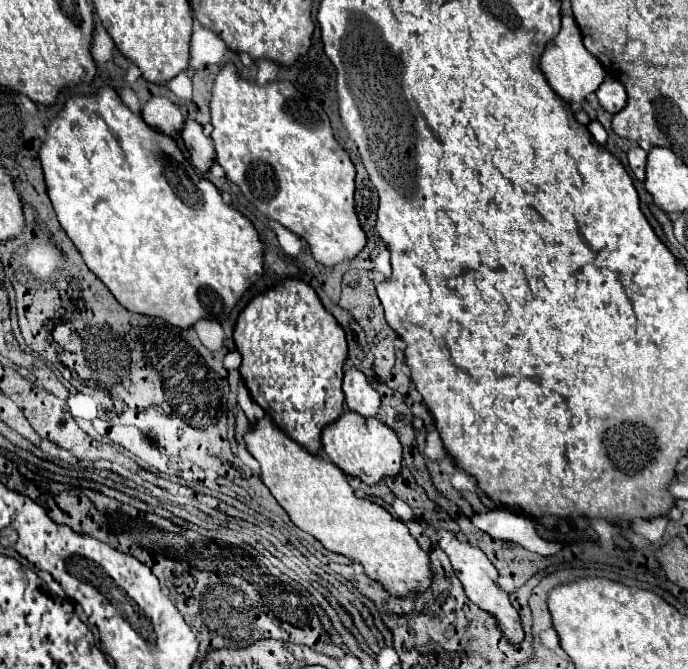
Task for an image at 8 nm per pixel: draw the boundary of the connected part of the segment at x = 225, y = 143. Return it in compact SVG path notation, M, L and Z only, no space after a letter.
M229 63L221 69L213 85L211 125L217 163L227 173L227 179L241 189L257 211L305 239L315 261L331 269L345 259L355 259L363 251L367 237L353 203L355 165L347 151L335 141L329 117L315 99L305 99L289 81L273 81L267 85L243 81Z

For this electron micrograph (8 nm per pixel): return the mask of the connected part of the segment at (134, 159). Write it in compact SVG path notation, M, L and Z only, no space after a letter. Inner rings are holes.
M101 87L99 93L95 93L95 95L89 95L89 97L75 95L75 97L67 99L63 111L53 119L51 127L47 129L47 139L41 147L39 157L41 157L43 171L45 171L47 193L55 207L61 227L65 229L67 237L75 243L75 247L81 251L87 267L107 285L107 289L113 293L113 297L131 313L159 317L163 321L167 321L169 325L175 325L181 329L191 329L199 319L225 321L231 315L233 307L243 297L243 293L261 279L261 275L263 275L263 243L261 243L259 233L255 231L253 223L247 217L243 217L239 211L235 211L233 207L225 205L221 199L221 193L217 191L217 187L211 181L203 179L203 191L201 191L201 177L197 175L193 165L183 157L177 143L171 137L151 129L141 119L141 115L135 115L127 105L123 105L123 101L115 93L115 89Z

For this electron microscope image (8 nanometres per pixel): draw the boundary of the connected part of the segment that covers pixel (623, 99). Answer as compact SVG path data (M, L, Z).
M605 77L605 81L599 85L599 89L595 91L597 99L599 99L599 105L609 111L609 113L617 113L625 107L627 103L627 93L625 93L625 87L613 79L613 77Z

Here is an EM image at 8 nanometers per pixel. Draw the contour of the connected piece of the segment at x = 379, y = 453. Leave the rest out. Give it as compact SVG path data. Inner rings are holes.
M345 409L345 413L329 427L323 429L321 435L323 451L327 457L345 473L351 477L361 479L365 485L377 485L385 477L395 477L401 471L401 443L393 429L383 425L379 419L371 417L365 419L357 413L351 413Z

